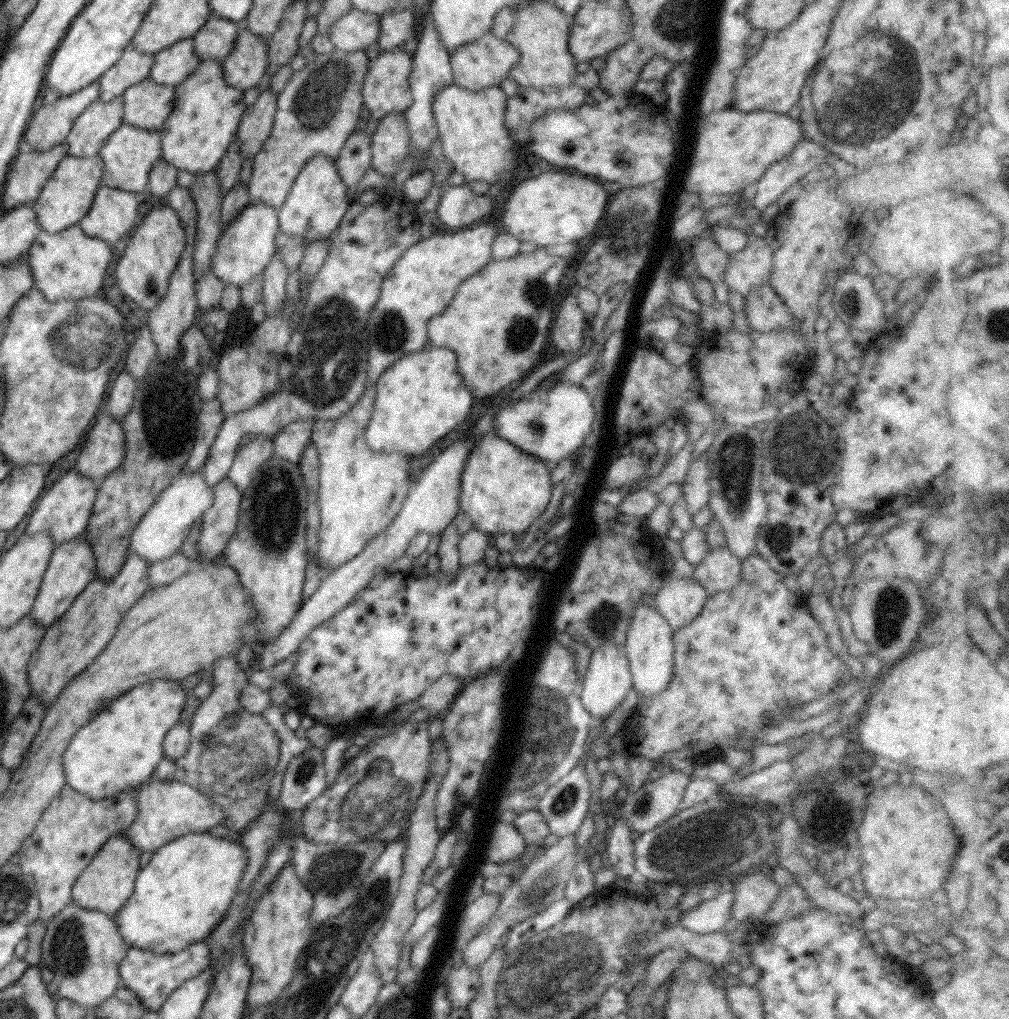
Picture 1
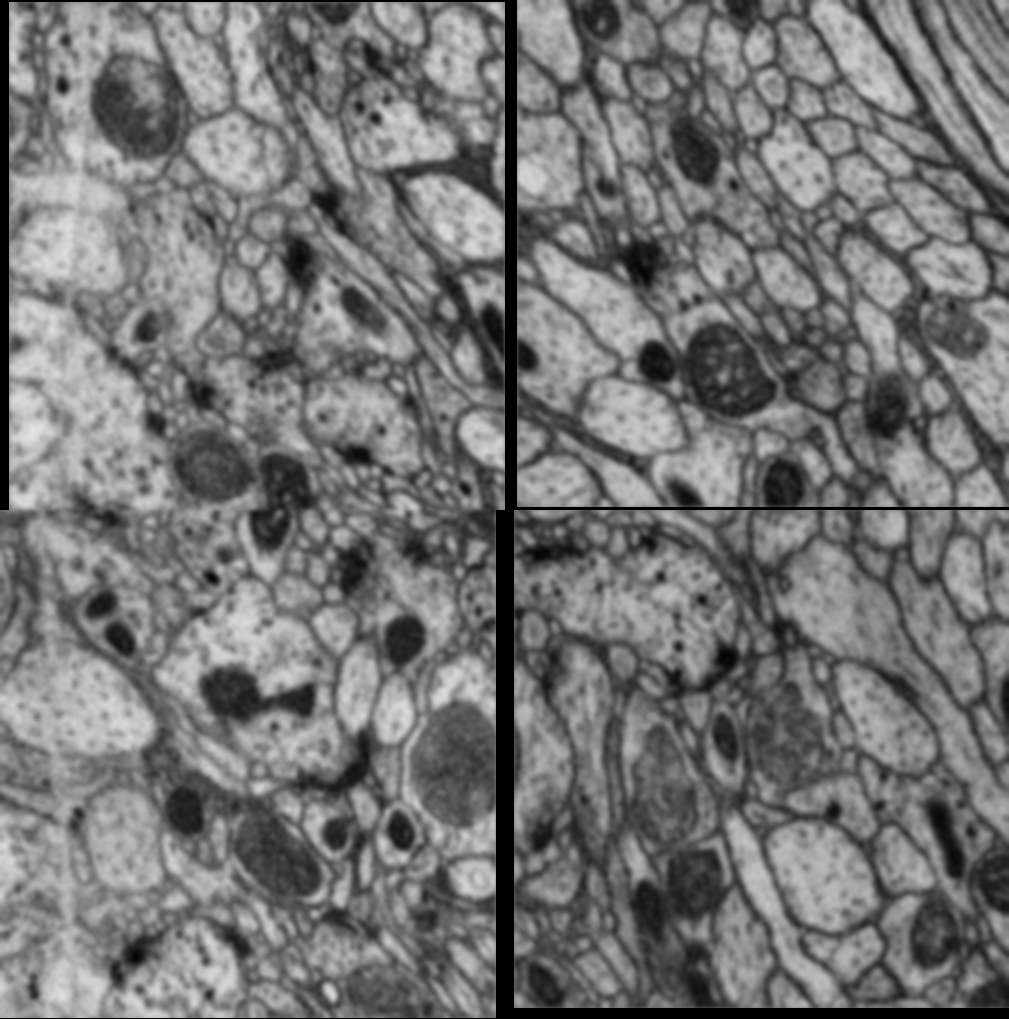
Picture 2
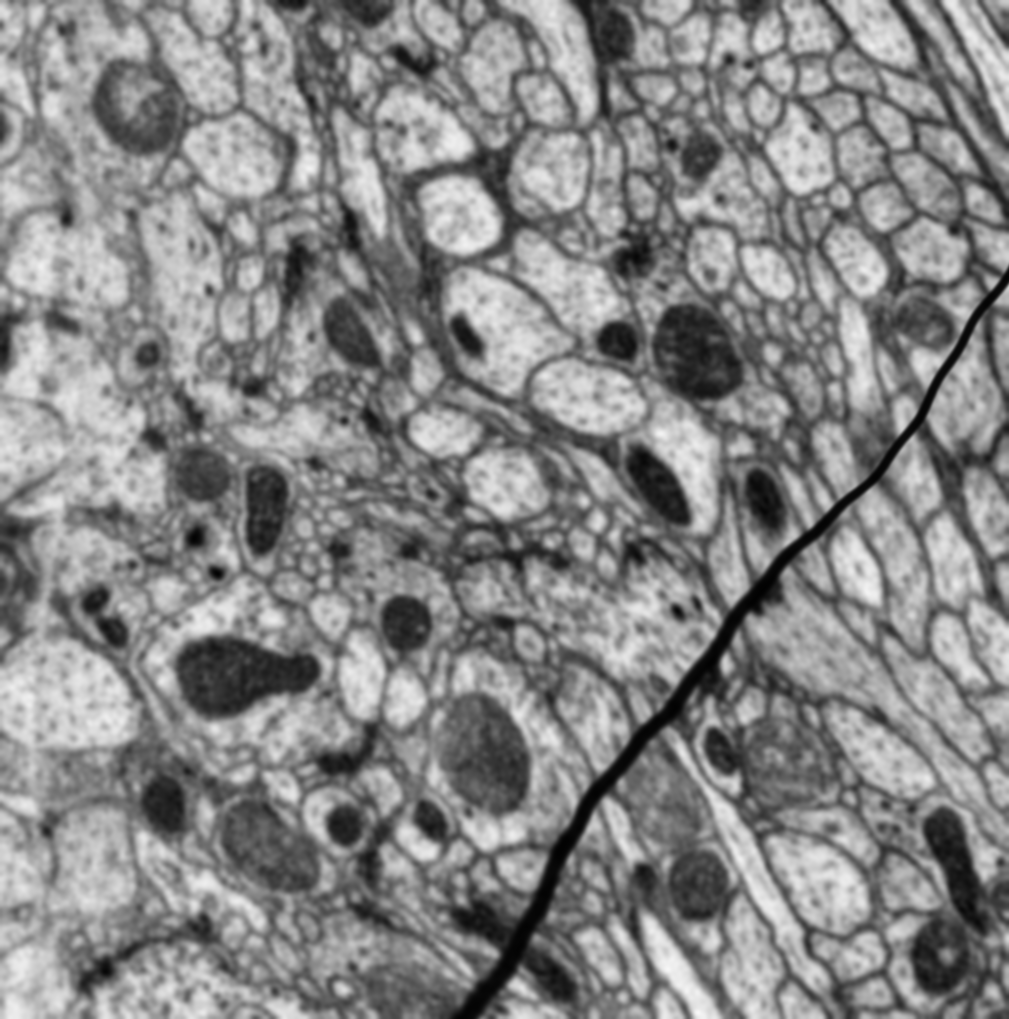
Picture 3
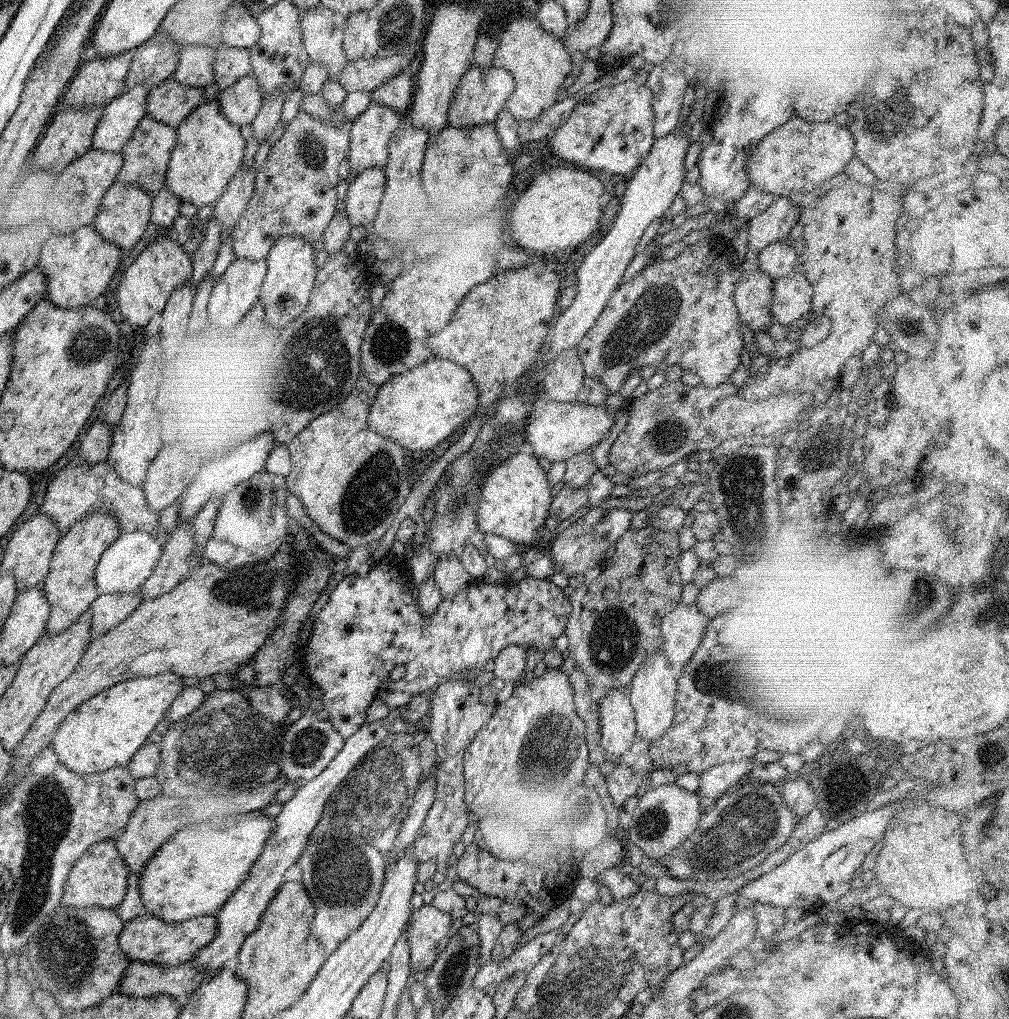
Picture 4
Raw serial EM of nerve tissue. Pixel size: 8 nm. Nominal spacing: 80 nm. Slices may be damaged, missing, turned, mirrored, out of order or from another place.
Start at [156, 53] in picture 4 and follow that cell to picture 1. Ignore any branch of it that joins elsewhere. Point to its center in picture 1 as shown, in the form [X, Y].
[134, 68]

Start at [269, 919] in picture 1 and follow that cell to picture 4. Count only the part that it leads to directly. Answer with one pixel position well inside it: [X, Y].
[280, 960]

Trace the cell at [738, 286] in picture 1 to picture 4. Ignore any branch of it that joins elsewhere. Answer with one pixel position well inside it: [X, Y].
[793, 293]

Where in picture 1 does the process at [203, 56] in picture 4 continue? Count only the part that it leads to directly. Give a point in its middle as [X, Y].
[174, 64]

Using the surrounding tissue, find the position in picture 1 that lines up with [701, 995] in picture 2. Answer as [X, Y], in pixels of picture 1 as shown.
[324, 983]

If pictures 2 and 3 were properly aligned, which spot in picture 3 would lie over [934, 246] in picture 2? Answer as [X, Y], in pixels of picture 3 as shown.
[925, 226]

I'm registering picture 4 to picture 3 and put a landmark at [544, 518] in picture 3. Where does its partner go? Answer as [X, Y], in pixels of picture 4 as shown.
[476, 535]

